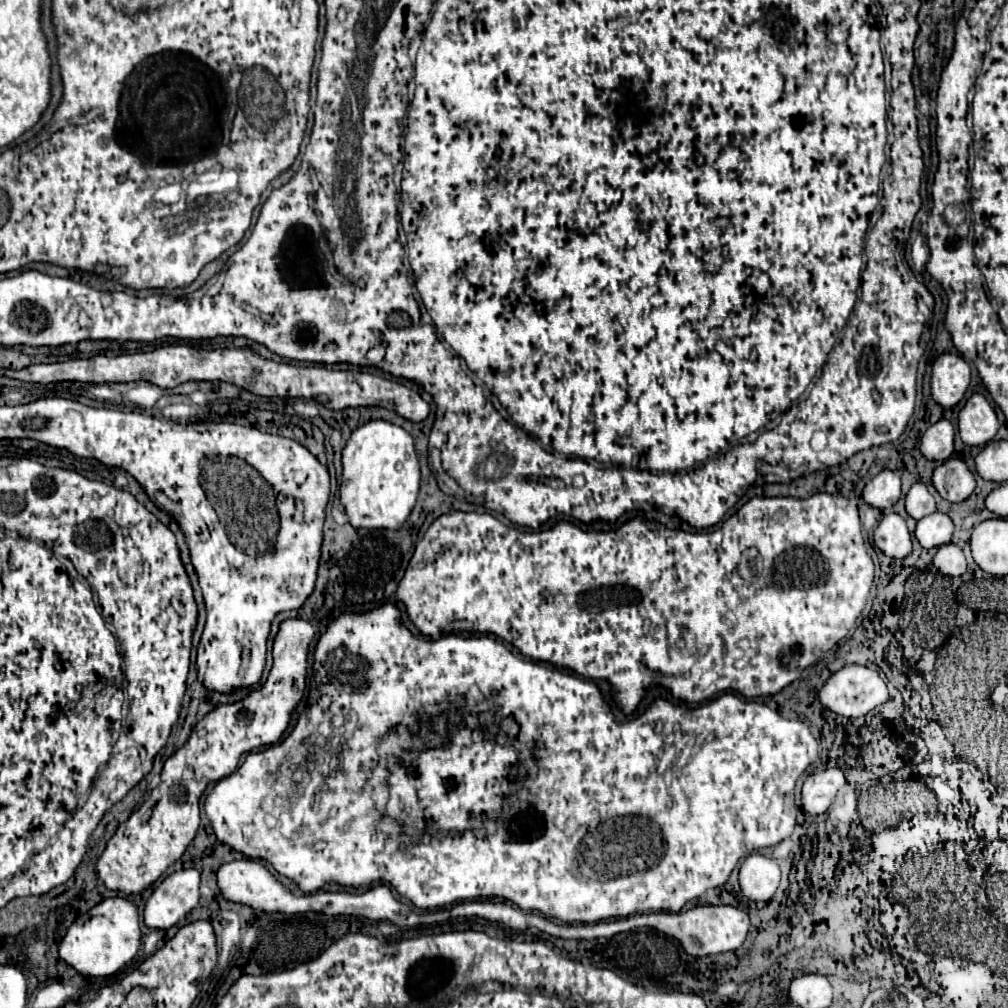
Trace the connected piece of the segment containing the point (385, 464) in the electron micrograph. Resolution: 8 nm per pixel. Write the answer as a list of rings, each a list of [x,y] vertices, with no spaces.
[[[386,420],[358,426],[342,450],[340,502],[354,528],[398,530],[410,516],[420,488],[420,464],[412,436]]]

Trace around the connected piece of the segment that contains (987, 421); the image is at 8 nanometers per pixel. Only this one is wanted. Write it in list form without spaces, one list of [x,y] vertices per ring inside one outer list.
[[[972,394],[958,414],[958,432],[964,444],[984,446],[1000,428],[994,408],[982,394]]]

